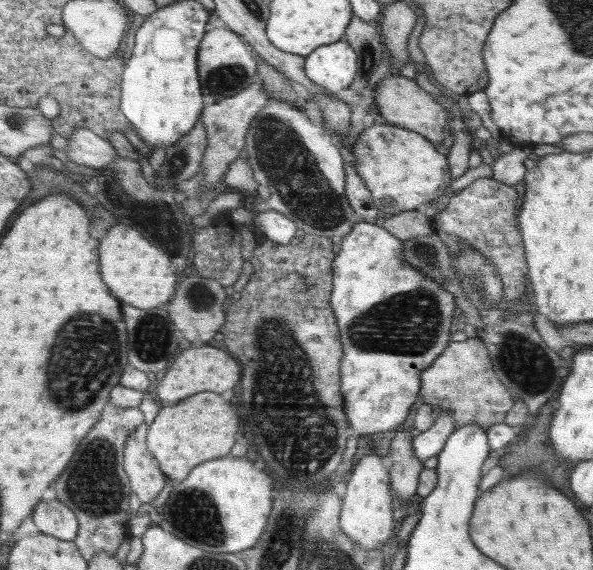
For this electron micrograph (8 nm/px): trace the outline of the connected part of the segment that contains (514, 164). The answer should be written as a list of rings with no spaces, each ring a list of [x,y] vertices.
[[[530,145],[512,146],[505,151],[505,154],[495,160],[492,166],[493,179],[513,186],[520,180],[524,180],[526,175],[525,161],[529,154],[533,152]]]

